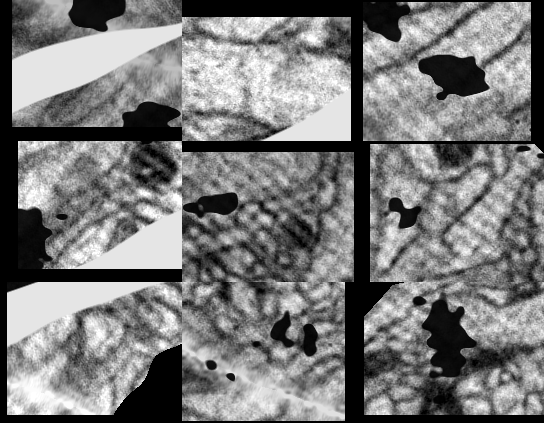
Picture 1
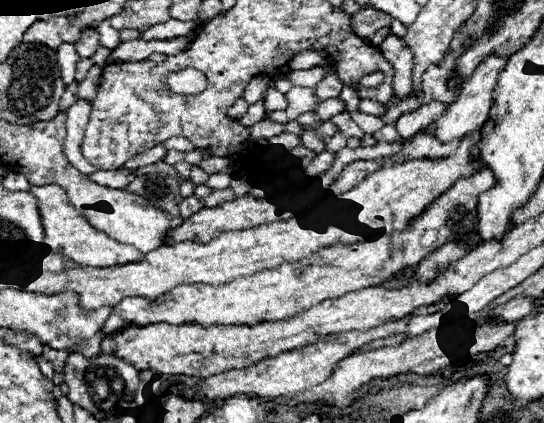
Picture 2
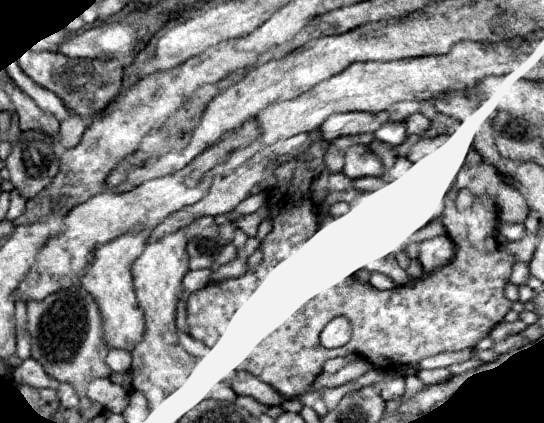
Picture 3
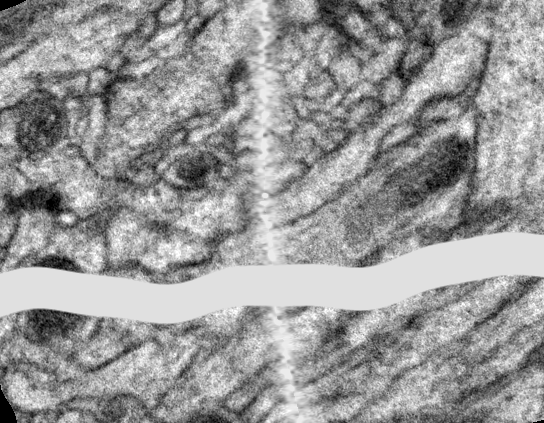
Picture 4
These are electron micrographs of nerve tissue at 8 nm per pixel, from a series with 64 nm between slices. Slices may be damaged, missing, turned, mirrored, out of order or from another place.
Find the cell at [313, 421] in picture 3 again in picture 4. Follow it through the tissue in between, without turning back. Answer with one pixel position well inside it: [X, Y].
[115, 63]

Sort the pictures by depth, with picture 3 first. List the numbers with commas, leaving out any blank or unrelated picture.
3, 2, 1, 4

